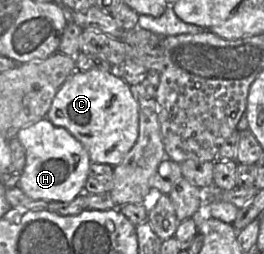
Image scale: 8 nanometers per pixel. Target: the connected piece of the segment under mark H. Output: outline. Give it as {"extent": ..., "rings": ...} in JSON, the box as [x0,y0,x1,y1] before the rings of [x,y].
{"extent":[16,117,91,202],"rings":[[[46,117],[22,128],[16,138],[25,149],[26,165],[18,187],[35,200],[71,202],[85,192],[91,166],[89,153],[67,129],[57,127]]]}

